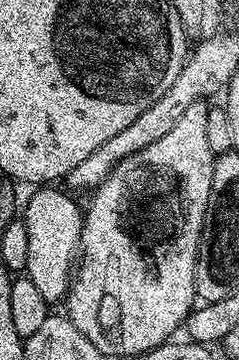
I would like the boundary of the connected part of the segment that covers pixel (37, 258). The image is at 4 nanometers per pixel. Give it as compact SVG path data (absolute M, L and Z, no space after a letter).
M39 186L27 200L21 219L25 230L29 230L29 262L25 279L33 282L48 302L62 301L66 297L73 279L73 261L77 256L84 209L74 195L59 186Z

